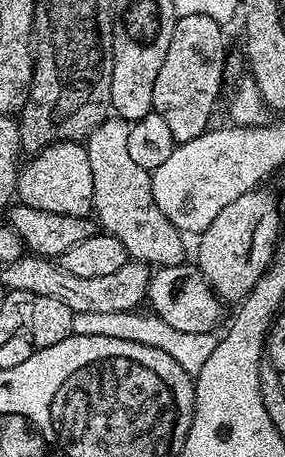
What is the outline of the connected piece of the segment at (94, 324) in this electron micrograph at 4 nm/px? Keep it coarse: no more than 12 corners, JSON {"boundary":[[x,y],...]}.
{"boundary":[[150,311],[74,313],[72,333],[157,347],[198,376],[218,336]]}

